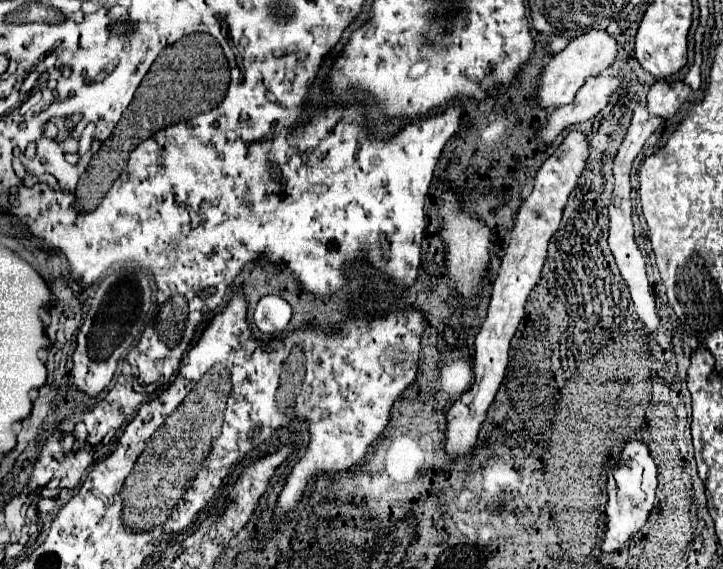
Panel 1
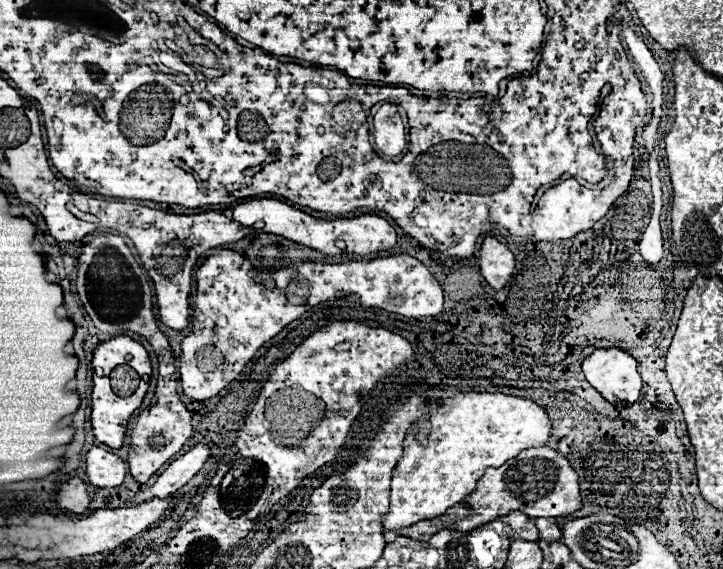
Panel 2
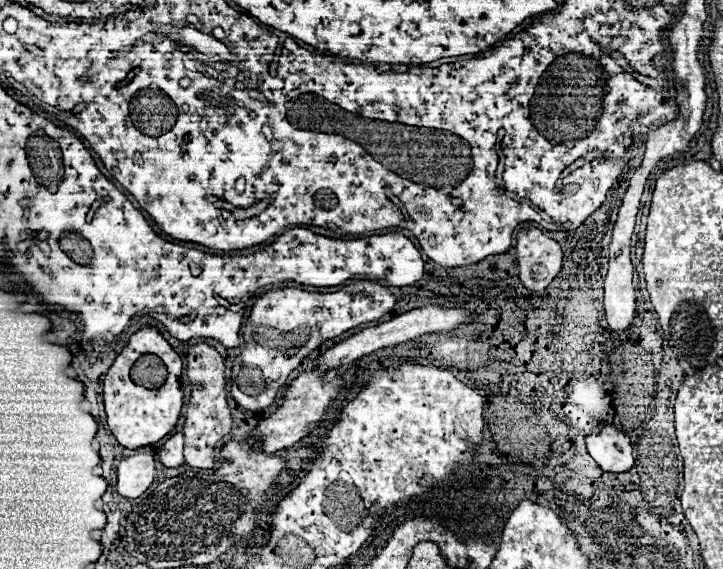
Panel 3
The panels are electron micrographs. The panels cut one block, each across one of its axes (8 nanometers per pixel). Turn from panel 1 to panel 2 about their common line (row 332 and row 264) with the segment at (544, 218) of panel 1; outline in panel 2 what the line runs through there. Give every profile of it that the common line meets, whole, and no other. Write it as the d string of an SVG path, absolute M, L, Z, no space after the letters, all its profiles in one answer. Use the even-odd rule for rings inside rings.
M484 238L478 254L478 266L486 282L492 288L502 290L514 272L514 256L496 238Z

